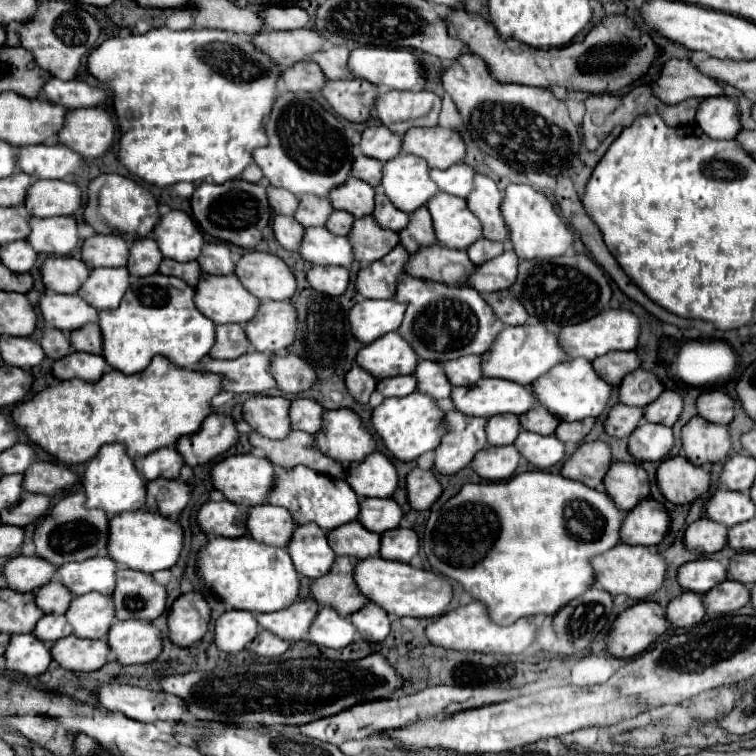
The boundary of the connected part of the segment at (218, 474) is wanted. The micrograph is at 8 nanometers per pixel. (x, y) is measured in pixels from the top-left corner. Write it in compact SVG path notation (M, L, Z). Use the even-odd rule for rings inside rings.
M229 455L221 461L217 461L211 469L211 483L217 491L221 491L225 495L227 501L239 505L239 507L253 507L253 505L261 505L265 501L265 495L269 493L269 489L273 487L273 465L265 459L265 457L255 457L255 455Z

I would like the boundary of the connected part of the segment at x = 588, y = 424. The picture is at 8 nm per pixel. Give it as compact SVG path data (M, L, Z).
M587 417L583 421L575 421L575 423L559 423L559 427L555 429L555 437L559 437L559 441L563 443L581 443L585 439L585 435L591 431L595 419Z

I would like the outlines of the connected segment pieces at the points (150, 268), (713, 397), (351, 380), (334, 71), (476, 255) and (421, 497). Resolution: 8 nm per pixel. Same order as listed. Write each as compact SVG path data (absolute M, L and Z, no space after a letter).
M143 237L143 241L133 241L129 245L127 271L137 277L147 277L157 273L163 255L151 237Z
M703 391L697 397L697 413L717 425L729 425L733 419L733 399L721 391Z
M353 367L349 369L349 373L345 375L345 385L347 385L347 393L361 405L369 403L369 395L375 391L377 379L373 375L369 375L367 371L363 371L361 367Z
M329 45L323 47L319 53L315 53L315 57L309 57L311 61L315 61L327 79L347 79L351 77L351 71L347 67L347 59L349 59L349 49L345 47L337 47L337 45Z
M481 237L479 241L475 241L475 243L469 247L467 255L469 255L469 259L471 259L475 265L481 265L483 261L489 261L489 259L497 257L497 255L501 255L503 251L505 251L505 243L503 243L503 241L487 241L485 237Z
M417 467L407 473L405 489L407 489L409 507L415 511L429 509L441 495L441 485L435 479L433 471L421 471Z

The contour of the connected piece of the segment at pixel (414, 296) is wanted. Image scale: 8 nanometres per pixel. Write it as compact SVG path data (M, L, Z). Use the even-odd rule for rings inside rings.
M403 275L403 281L399 281L399 289L395 291L395 299L407 305L405 319L397 333L409 341L419 359L439 363L459 359L463 355L483 355L503 327L485 299L469 285L451 287Z

